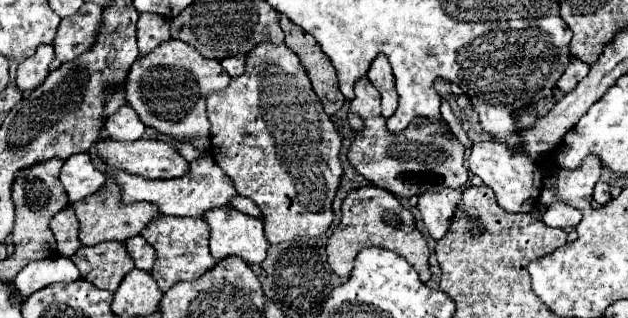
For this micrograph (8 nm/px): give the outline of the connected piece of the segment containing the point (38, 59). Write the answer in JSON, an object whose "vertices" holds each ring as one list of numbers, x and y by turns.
{"vertices":[[42,45,38,51,24,59,16,69,16,85,20,91,36,89,48,77,48,63,54,59,52,45]]}

